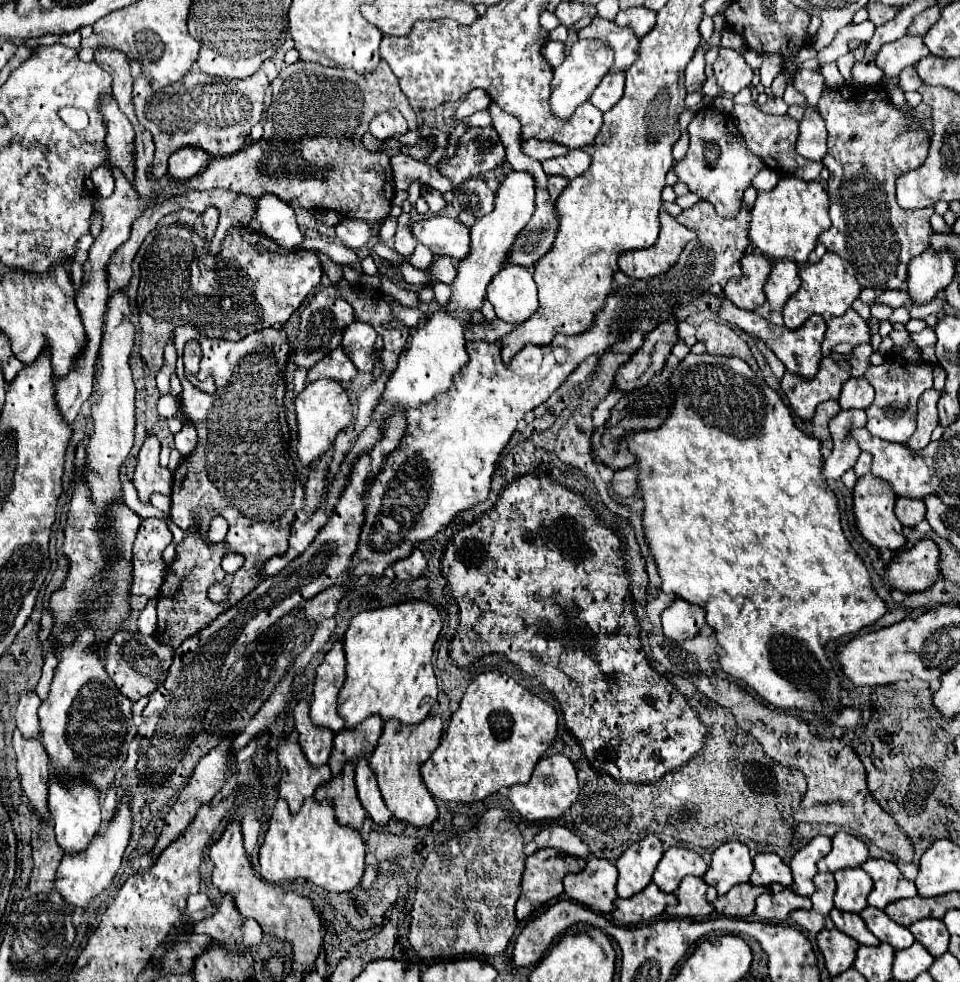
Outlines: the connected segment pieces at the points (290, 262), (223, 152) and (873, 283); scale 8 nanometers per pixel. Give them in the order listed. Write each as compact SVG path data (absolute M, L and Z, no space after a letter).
M188 224L160 226L140 268L142 278L136 298L142 328L140 354L152 374L160 372L164 342L176 326L190 324L210 338L240 340L262 328L286 324L322 278L316 252L282 248L242 224L228 230L218 254L212 254L204 236Z
M190 70L190 72L188 72L182 80L178 80L174 86L168 86L168 88L172 88L170 92L154 92L152 86L150 86L150 82L148 82L148 78L146 78L144 74L140 74L140 76L134 80L134 108L136 108L136 116L138 116L140 124L144 124L144 126L152 132L155 145L154 160L152 162L152 174L154 174L154 178L160 180L162 176L166 176L166 168L168 168L168 158L170 158L170 154L176 152L176 150L180 150L180 148L184 148L184 146L202 148L202 150L204 150L206 154L210 154L212 158L216 158L216 156L230 156L230 154L234 154L234 152L240 152L240 150L246 146L246 140L248 140L248 136L250 136L250 128L262 120L262 114L264 114L264 108L266 108L266 106L264 106L264 96L266 96L268 86L270 86L270 82L268 82L268 78L266 78L266 74L264 74L262 70L258 70L254 76L248 76L246 80L218 80L218 78L208 76L208 74L200 72L200 70Z
M852 84L826 90L818 102L818 112L828 128L828 154L822 158L824 166L830 170L828 196L834 200L830 204L832 226L822 232L820 242L834 254L848 260L856 272L862 288L874 290L898 290L908 278L908 264L914 256L922 254L930 242L930 216L934 208L924 210L904 210L896 202L896 178L908 170L920 168L928 154L930 136L926 130L908 132L904 114L890 102L884 88L858 88Z

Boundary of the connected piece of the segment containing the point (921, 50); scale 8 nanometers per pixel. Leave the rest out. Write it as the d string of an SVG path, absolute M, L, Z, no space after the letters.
M906 34L900 40L894 40L886 46L882 46L876 56L876 64L884 70L886 78L892 78L892 76L898 76L902 68L916 64L920 58L924 58L928 54L930 52L924 46L922 38Z

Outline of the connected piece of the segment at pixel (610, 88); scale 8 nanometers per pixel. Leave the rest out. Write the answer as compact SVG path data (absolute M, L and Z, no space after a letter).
M608 72L602 78L602 82L598 84L598 88L592 92L590 102L596 108L600 108L602 112L606 112L622 98L622 92L624 92L624 74L622 72Z

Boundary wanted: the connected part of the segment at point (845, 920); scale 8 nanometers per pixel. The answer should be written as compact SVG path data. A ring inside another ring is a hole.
M832 908L830 910L830 918L836 924L836 928L844 934L848 934L850 938L854 938L858 944L866 944L866 946L876 946L880 944L880 940L866 928L864 920L858 914L852 912L842 912Z

